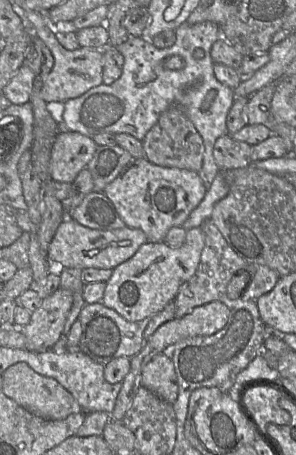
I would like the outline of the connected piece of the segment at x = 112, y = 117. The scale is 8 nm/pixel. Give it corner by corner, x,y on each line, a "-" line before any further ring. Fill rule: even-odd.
186,21
175,29
175,35
173,46
159,49
146,38
129,34
125,42
116,46
124,57
121,76
110,85
102,83
77,98
65,101
59,106
59,110
63,129
88,137
100,133
127,133
142,141
162,112
173,104
180,105
203,138
205,147
203,164
198,173
206,193
182,224
185,230
190,230
209,220
215,204
229,192
229,184
215,162
213,149
216,140
228,133
226,118
235,96
233,89
218,81
213,72
214,61
210,51
214,42
223,38
222,27
210,21
197,24
-
198,48
204,50
205,55
197,60
193,54
-
172,55
179,55
184,59
185,66
182,69
169,70
163,66
164,60
-
210,90
216,90
217,95
209,109
202,111
202,101

